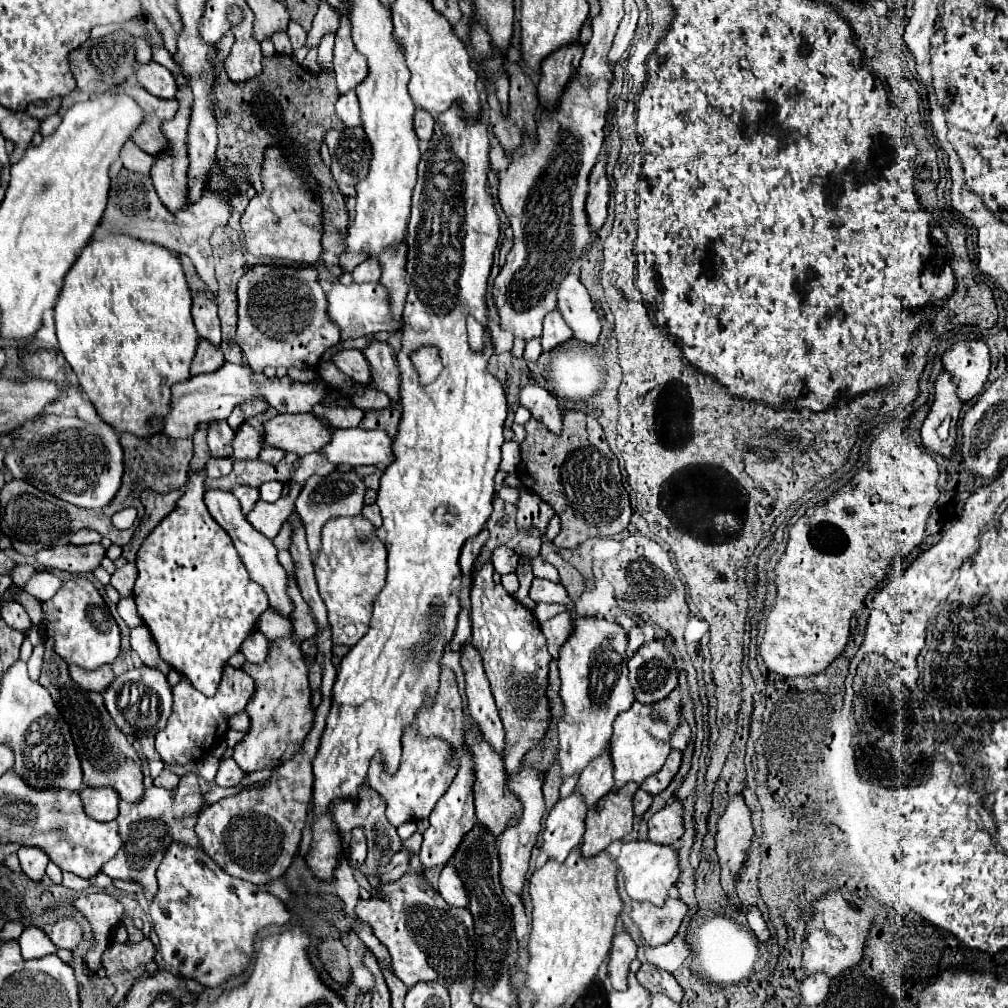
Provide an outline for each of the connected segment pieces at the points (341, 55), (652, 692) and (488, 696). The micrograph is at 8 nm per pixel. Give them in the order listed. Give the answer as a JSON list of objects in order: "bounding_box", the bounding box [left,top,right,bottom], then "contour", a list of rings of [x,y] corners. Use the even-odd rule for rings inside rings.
[{"bounding_box":[333,14,369,94],"contour":[[[343,14],[339,20],[335,50],[333,50],[333,72],[335,72],[339,94],[347,94],[349,90],[355,90],[355,86],[367,78],[367,70],[369,68],[365,58],[355,50],[351,40],[349,16]]]},{"bounding_box":[627,640,677,704],"contour":[[[661,640],[641,646],[627,662],[627,668],[635,700],[641,704],[659,702],[677,688],[675,660]]]},{"bounding_box":[461,644,505,754],"contour":[[[473,644],[461,646],[461,668],[465,672],[465,698],[471,718],[481,726],[487,742],[501,754],[505,746],[505,732],[493,694],[489,690],[489,680],[481,666],[481,656]]]}]

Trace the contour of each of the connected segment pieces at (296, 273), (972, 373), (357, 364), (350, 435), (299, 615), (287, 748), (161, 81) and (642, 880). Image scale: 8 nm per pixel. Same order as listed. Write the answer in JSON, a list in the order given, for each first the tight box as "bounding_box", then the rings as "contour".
[{"bounding_box":[237,266,339,374],"contour":[[[253,266],[237,286],[237,344],[255,374],[267,366],[307,370],[317,368],[325,350],[339,342],[339,332],[327,318],[327,298],[317,282],[315,268]]]},{"bounding_box":[941,340,991,402],"contour":[[[959,340],[943,352],[941,360],[943,368],[959,380],[957,394],[963,402],[983,392],[991,366],[989,348],[983,340]]]},{"bounding_box":[333,348,371,384],"contour":[[[355,348],[343,350],[341,354],[337,354],[333,358],[333,362],[339,370],[349,374],[351,378],[357,378],[361,384],[371,382],[371,368],[369,368],[369,362],[361,350],[355,350]]]},{"bounding_box":[319,428,393,470],"contour":[[[363,428],[333,430],[331,442],[327,442],[319,452],[335,466],[373,464],[383,470],[393,460],[391,438],[381,430]]]},{"bounding_box":[287,576,315,644],"contour":[[[289,576],[289,582],[287,582],[287,594],[291,598],[291,604],[293,604],[293,612],[291,612],[291,618],[293,618],[293,634],[297,636],[297,642],[301,644],[303,640],[311,638],[315,634],[315,622],[313,622],[313,616],[305,604],[305,600],[301,598],[299,594],[299,588],[297,588],[297,582],[293,576]]]},{"bounding_box":[233,636,313,772],"contour":[[[289,636],[271,642],[265,664],[243,664],[243,670],[255,680],[255,692],[245,708],[251,716],[251,728],[243,742],[235,746],[233,760],[245,772],[277,768],[297,754],[313,724],[311,690],[307,680],[307,666],[303,664],[303,654],[293,636]]]},{"bounding_box":[137,60,179,100],"contour":[[[153,60],[149,64],[143,64],[137,68],[137,80],[149,94],[153,94],[157,98],[167,98],[167,100],[175,98],[175,94],[179,90],[175,76]]]},{"bounding_box":[615,840,679,906],"contour":[[[649,840],[645,842],[625,842],[619,856],[615,858],[619,870],[625,878],[625,890],[631,896],[631,900],[637,902],[651,902],[655,906],[663,906],[667,900],[669,888],[679,878],[679,866],[677,866],[677,852],[671,846],[659,846]]]}]

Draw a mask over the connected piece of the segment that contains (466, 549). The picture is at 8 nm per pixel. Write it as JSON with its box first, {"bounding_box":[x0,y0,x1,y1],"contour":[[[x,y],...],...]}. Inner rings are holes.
{"bounding_box":[461,530,489,576],"contour":[[[481,530],[477,536],[469,538],[461,550],[461,572],[463,576],[471,576],[473,572],[473,564],[477,560],[477,556],[481,554],[481,548],[485,546],[485,540],[489,538],[487,530]]]}

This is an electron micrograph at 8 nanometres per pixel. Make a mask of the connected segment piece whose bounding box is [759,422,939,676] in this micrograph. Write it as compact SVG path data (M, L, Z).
M893 422L875 436L867 452L867 464L839 488L837 496L813 508L809 518L803 516L795 522L787 548L775 566L777 594L767 614L765 636L759 646L759 654L771 672L781 676L811 676L823 672L843 652L849 640L849 620L861 608L867 592L884 580L891 568L911 565L908 557L922 548L919 544L923 542L927 518L939 498L937 474L931 454L911 436L905 436L901 426Z

